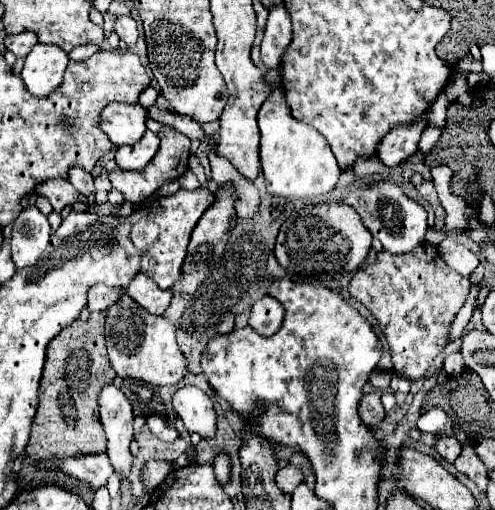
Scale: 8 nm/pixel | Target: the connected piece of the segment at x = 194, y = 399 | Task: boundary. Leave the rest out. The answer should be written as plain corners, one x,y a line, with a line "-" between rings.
196,386
178,388
174,394
174,410
182,418
186,430
200,434
202,440
216,436
214,402

